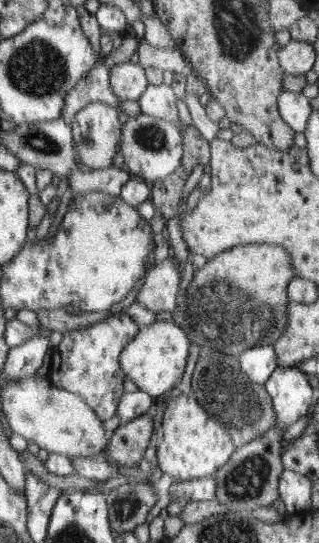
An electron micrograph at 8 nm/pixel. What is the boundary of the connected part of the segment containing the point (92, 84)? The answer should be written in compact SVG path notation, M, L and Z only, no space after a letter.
M104 55L97 59L94 67L65 95L61 118L72 124L77 114L92 102L104 102L113 108L118 107L120 101L110 89L109 69L106 67Z

